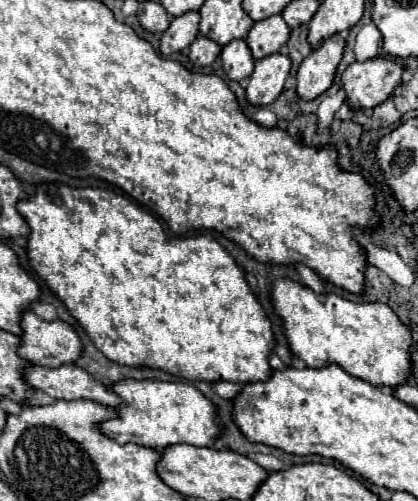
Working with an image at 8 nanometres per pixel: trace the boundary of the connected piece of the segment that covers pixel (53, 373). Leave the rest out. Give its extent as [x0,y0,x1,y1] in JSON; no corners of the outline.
[25,364,121,408]

